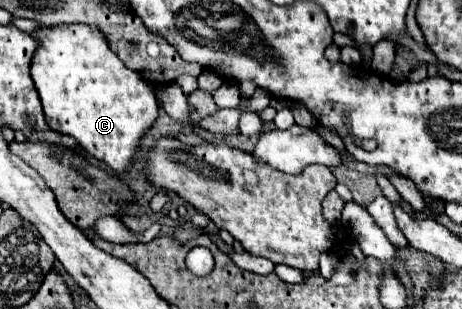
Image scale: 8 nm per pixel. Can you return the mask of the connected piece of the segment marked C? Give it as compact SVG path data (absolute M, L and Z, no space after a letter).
M73 24L73 26L43 26L35 32L39 38L39 48L31 62L31 78L39 92L45 120L49 128L69 134L77 140L77 144L95 160L105 162L113 172L123 174L137 158L143 136L151 130L155 120L159 118L159 104L153 92L153 86L145 82L139 72L129 70L117 54L109 48L105 36L91 26Z

